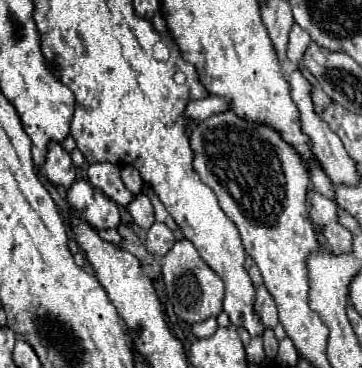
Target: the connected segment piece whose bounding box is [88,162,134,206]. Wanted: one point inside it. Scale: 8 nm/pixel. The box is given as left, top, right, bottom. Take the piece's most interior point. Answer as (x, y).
(106, 177)

